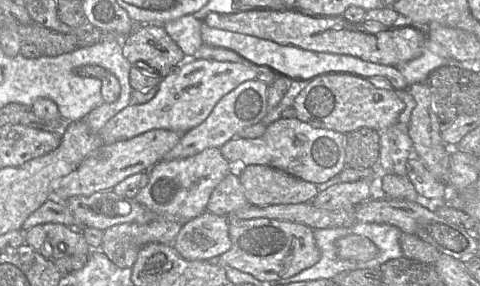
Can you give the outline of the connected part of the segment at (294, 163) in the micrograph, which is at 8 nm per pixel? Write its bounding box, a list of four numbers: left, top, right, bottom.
[220,118,345,185]

